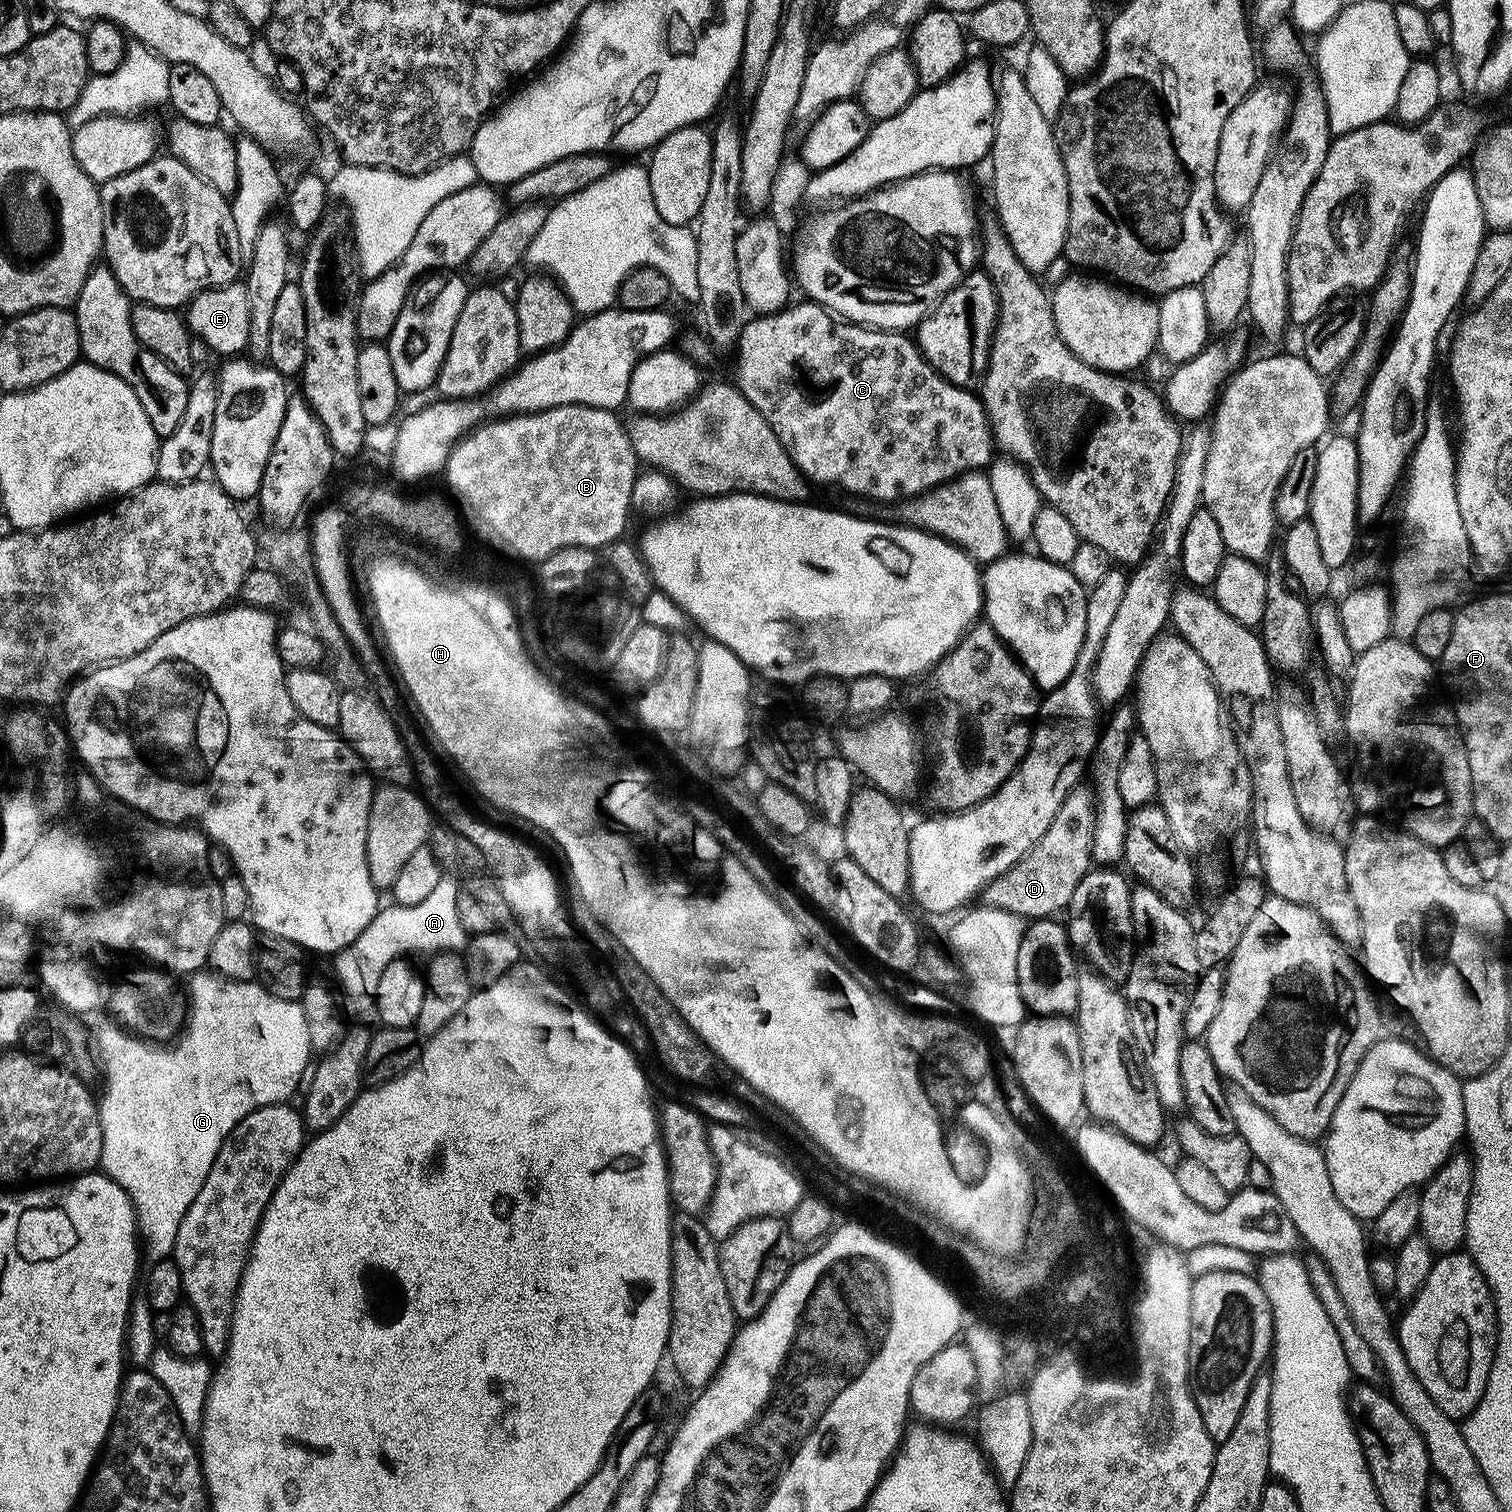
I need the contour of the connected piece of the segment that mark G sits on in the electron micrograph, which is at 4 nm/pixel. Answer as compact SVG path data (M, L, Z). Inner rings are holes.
M201 970L191 974L186 996L190 1001L190 1007L186 1012L186 1023L179 1033L178 1039L169 1048L157 1046L147 1039L141 1038L115 1023L109 1022L105 1028L94 1032L94 1044L96 1040L96 1060L100 1063L100 1072L104 1075L104 1089L98 1092L98 1107L100 1110L100 1125L102 1126L102 1154L100 1155L99 1167L104 1175L110 1177L130 1198L132 1205L136 1207L138 1232L146 1245L146 1252L152 1258L171 1257L172 1248L176 1244L178 1226L182 1226L182 1218L186 1218L186 1210L194 1198L198 1198L198 1190L202 1190L202 1182L206 1182L206 1174L210 1174L210 1166L214 1166L214 1158L222 1146L222 1142L254 1110L271 1104L283 1104L292 1091L301 1087L306 1073L310 1068L310 1061L314 1053L310 1046L310 1034L306 1030L306 1018L299 1003L295 1000L283 1000L274 998L259 982L250 980L228 980L225 976L217 976L211 970Z

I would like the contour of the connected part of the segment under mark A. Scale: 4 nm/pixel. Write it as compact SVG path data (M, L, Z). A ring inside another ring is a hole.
M451 878L438 882L435 890L430 890L427 898L422 898L414 906L402 906L393 903L392 908L381 907L376 917L354 938L348 948L335 953L336 976L340 979L339 987L352 1000L360 1000L363 996L371 997L378 986L378 978L382 978L382 970L390 966L390 962L408 958L411 952L451 952L465 947L464 924L460 921L460 900L456 897L456 884Z

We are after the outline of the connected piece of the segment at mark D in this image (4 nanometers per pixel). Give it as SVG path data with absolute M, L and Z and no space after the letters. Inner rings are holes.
M1084 782L1074 785L1066 794L1046 834L1042 834L1035 846L1013 868L1006 870L1006 874L986 885L982 893L983 907L1006 910L1028 922L1063 913L1070 898L1074 898L1078 882L1082 882L1082 878L1093 867L1095 821L1095 791Z

